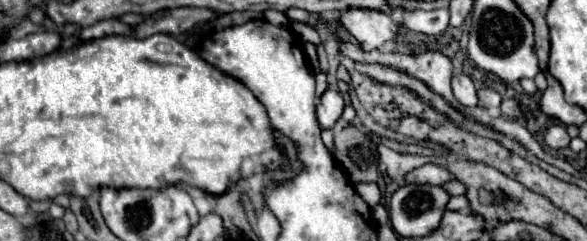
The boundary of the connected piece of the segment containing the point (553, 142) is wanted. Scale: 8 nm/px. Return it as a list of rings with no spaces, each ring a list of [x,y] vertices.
[[[562,123],[550,125],[544,133],[544,139],[546,139],[546,145],[552,149],[562,149],[562,147],[568,147],[570,143],[570,135],[566,133],[566,127]]]

